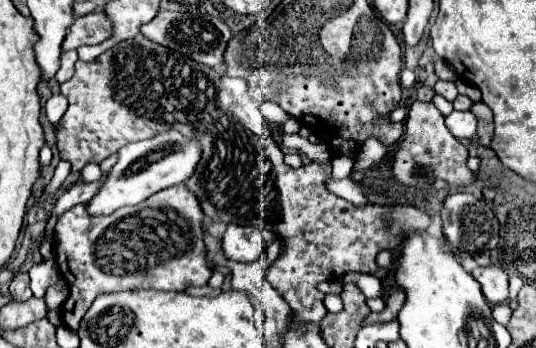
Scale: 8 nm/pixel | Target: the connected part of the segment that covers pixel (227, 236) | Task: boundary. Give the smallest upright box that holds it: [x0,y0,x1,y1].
[222,225,266,263]

